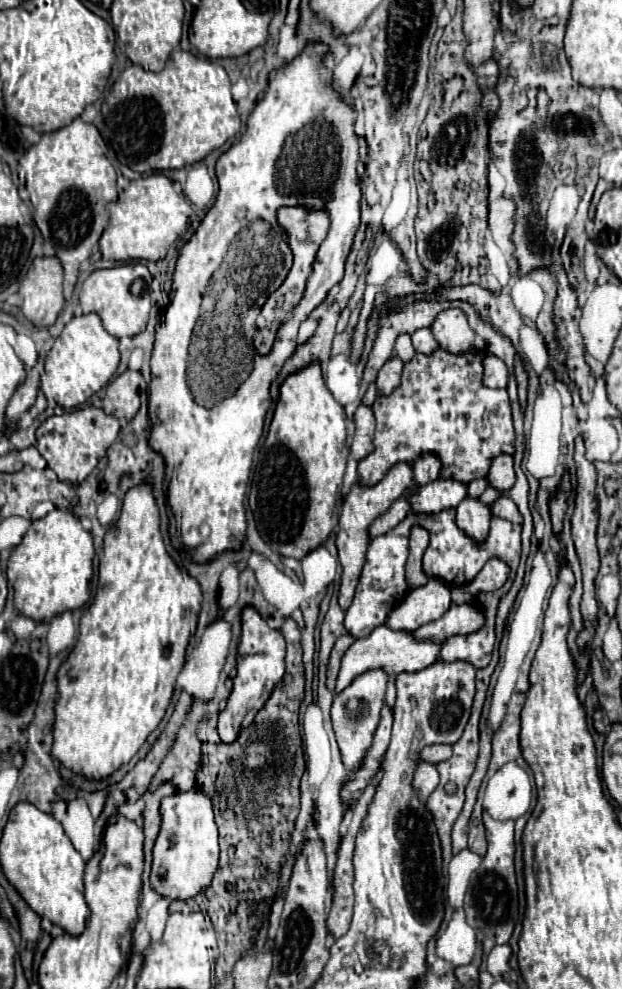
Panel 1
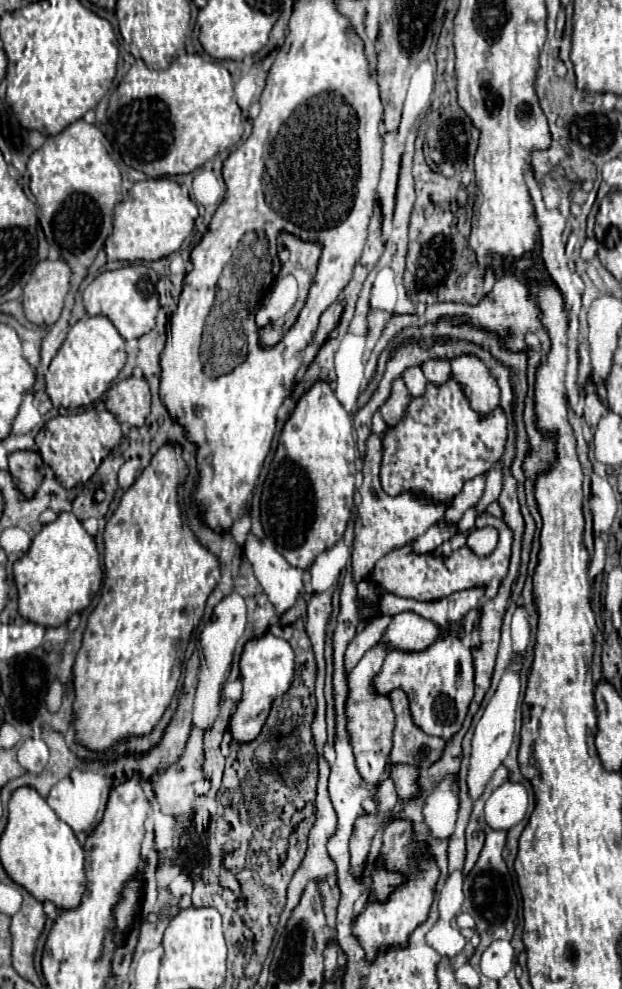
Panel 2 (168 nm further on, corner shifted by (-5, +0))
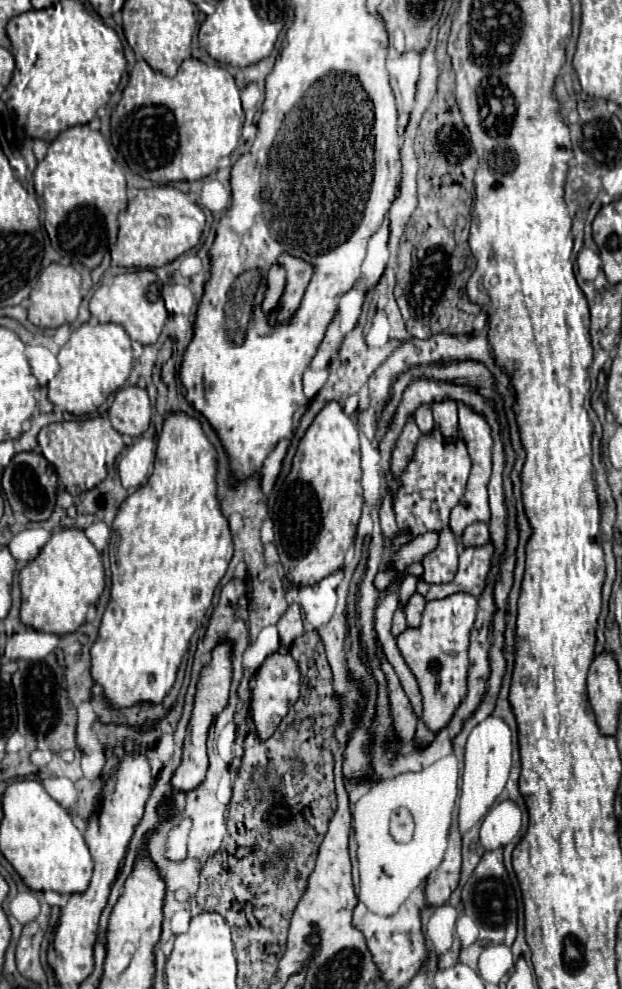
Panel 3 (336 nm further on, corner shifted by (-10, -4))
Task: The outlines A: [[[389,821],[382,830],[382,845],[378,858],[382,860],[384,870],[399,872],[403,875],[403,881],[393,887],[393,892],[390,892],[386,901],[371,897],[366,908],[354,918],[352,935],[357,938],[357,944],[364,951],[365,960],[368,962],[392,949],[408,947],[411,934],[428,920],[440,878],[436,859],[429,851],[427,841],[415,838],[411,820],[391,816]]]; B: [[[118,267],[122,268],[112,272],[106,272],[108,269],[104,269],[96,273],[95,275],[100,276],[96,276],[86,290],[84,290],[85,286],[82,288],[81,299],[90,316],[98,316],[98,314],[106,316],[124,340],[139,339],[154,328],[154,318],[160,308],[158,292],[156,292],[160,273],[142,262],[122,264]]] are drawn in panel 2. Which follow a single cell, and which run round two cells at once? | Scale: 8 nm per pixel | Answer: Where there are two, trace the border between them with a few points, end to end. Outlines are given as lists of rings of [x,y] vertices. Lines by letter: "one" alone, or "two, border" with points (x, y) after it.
A: one
B: one

